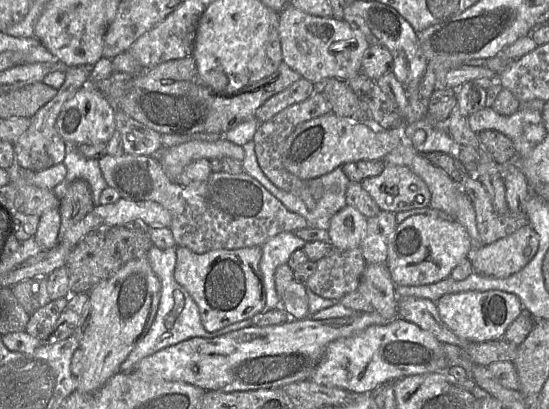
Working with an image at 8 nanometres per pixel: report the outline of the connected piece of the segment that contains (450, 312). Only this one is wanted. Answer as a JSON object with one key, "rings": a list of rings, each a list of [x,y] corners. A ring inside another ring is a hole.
{"rings":[[[499,290],[446,294],[436,305],[446,326],[460,339],[473,343],[502,339],[509,325],[523,311],[523,305],[516,295]]]}

